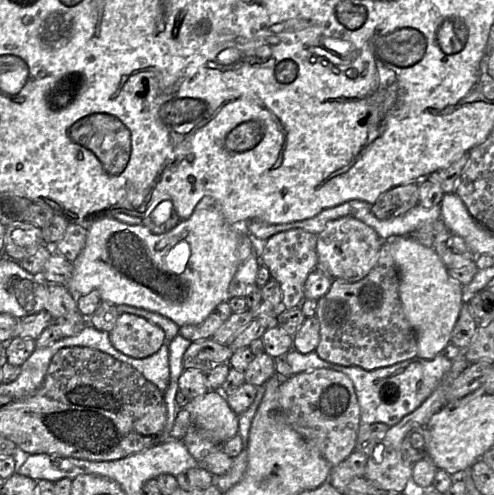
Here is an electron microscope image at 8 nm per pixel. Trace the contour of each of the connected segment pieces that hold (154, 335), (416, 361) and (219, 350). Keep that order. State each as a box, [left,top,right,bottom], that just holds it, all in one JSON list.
[[109,313,165,359],[287,349,453,427],[183,339,233,371]]

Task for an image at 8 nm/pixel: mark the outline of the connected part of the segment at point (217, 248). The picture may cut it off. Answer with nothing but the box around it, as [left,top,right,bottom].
[65,197,242,327]

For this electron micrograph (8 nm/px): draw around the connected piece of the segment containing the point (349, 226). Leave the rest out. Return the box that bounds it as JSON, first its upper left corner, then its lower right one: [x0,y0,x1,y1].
[317,217,384,282]

